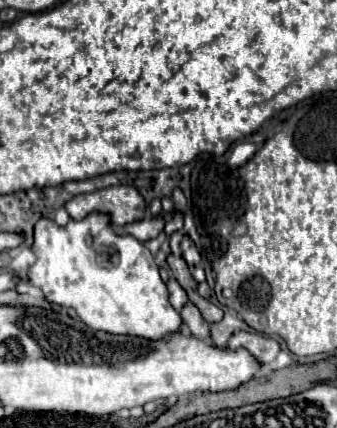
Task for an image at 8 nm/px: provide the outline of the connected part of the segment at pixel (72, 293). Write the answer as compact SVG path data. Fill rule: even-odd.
M91 213L87 219L69 221L59 227L55 221L41 217L33 229L31 251L37 263L31 265L21 283L39 287L49 303L71 307L79 313L81 321L91 329L113 333L113 335L135 335L135 337L167 337L179 331L181 315L169 305L167 285L159 277L159 269L153 261L149 249L139 243L133 235L119 235L111 227L111 217L107 213Z

